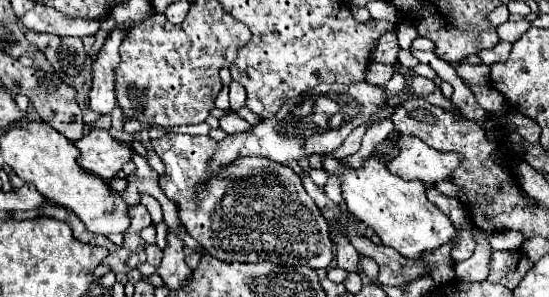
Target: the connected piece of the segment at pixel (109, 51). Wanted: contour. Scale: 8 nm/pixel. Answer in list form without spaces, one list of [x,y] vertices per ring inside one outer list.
[[[113,30],[107,42],[99,50],[99,58],[93,64],[93,86],[89,92],[89,108],[95,114],[109,114],[117,106],[115,98],[115,68],[119,66],[119,46],[125,38],[125,30]]]

